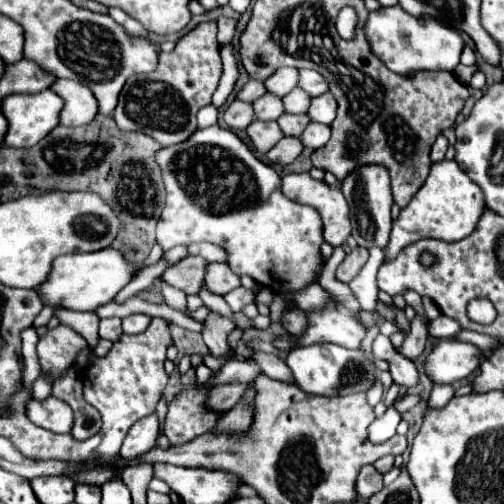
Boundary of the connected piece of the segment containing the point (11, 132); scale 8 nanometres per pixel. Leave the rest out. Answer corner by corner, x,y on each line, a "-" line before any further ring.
51,90
39,94
13,94
1,100
3,116
9,122
5,144
11,148
31,148
39,144
55,126
63,100

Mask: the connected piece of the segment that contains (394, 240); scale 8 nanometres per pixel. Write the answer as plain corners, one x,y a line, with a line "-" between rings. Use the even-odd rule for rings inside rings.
455,160
435,162
417,196
411,198
405,208
401,208
401,214
393,222
389,244
385,248
385,262
391,262
407,244
413,244
421,238
439,238
445,242
463,240
475,230
483,208
485,202
481,188
459,168

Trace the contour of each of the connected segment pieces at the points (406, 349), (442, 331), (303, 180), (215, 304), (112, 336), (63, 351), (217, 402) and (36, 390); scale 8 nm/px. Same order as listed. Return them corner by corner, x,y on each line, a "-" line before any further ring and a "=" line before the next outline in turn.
415,314
415,318
411,320
411,330
405,336
405,342
399,348
399,352
413,360
413,358
417,358
423,352
425,342
427,342
427,318
=
443,314
437,320
429,322
429,336
433,336
433,338
453,338
459,330
461,330
461,326
=
307,172
283,176
281,188
289,200
297,200
299,204
309,204
319,210
323,216
325,242
331,246
345,244
347,236
351,234
351,220
341,188
329,186
323,180
315,180
=
203,284
203,288
199,290
199,298
203,300
203,304
205,304
209,310
221,314
223,318
231,318
233,312
231,312
231,308
227,306
227,302
225,302
221,296
215,296
215,294
207,292
207,286
205,286
205,284
=
105,318
99,324
99,336
105,340
115,342
121,336
121,318
=
59,324
57,328
49,330
37,344
41,372
49,372
53,378
57,378
75,362
75,356
83,346
87,346
85,338
69,326
=
221,384
219,388
211,390
207,406
213,410
231,410
235,404
239,404
239,398
243,398
249,388
251,384
=
41,374
33,382
33,398
47,398
51,394
51,376

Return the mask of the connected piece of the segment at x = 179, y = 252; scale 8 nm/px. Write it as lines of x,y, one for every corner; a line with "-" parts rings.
175,246
175,248
171,248
163,254
163,260
167,260
169,264
175,264
175,262
183,260
185,256
187,256
187,248
185,246

